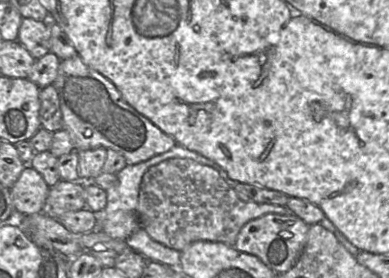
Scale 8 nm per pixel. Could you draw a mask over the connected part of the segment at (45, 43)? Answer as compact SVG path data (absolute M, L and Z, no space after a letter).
M23 18L18 31L17 41L32 55L39 59L50 52L49 21Z

